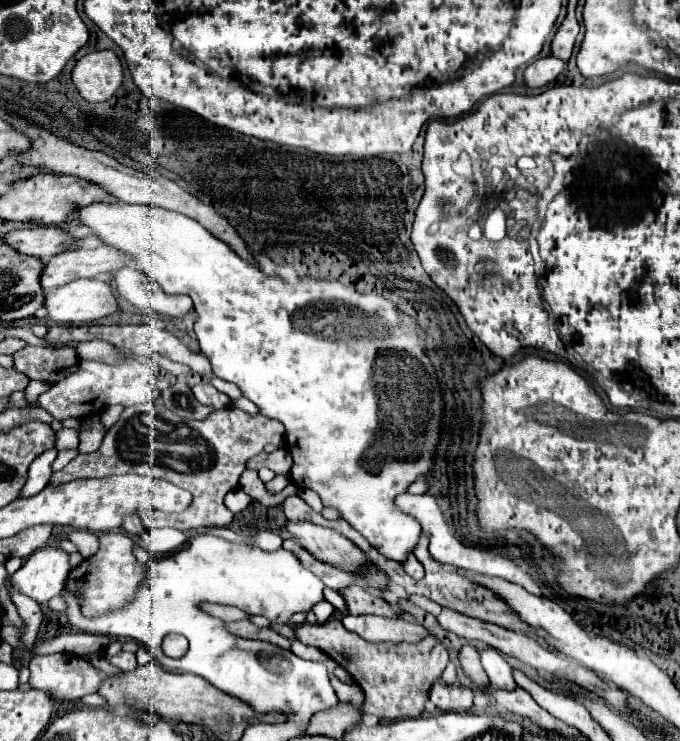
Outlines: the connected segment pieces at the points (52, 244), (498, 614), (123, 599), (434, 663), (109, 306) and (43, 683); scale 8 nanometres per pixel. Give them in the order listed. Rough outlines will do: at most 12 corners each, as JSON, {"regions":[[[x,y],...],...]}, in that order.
{"regions":[[[54,226],[10,230],[4,244],[48,260],[78,248],[78,240]],[[420,536],[414,554],[426,576],[402,568],[390,580],[458,614],[534,632],[502,598],[438,564]],[[100,534],[96,556],[68,574],[84,616],[132,600],[146,576],[134,542]],[[340,620],[300,624],[362,688],[364,714],[424,712],[442,642],[370,644]],[[74,280],[46,292],[48,320],[76,326],[118,310],[112,288]],[[72,654],[34,656],[30,686],[52,700],[98,692],[104,674]]]}

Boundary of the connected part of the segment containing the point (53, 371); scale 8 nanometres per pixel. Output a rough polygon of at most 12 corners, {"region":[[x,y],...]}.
{"region":[[26,346],[14,368],[32,380],[60,382],[78,366],[72,348]]}

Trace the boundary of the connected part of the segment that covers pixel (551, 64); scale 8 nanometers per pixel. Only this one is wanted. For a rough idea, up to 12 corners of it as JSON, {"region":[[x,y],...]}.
{"region":[[546,56],[524,70],[524,84],[550,84],[566,62]]}

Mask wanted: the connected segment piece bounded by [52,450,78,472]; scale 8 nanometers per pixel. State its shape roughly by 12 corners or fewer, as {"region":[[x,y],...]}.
{"region":[[78,450],[58,452],[52,462],[52,472],[62,470]]}

